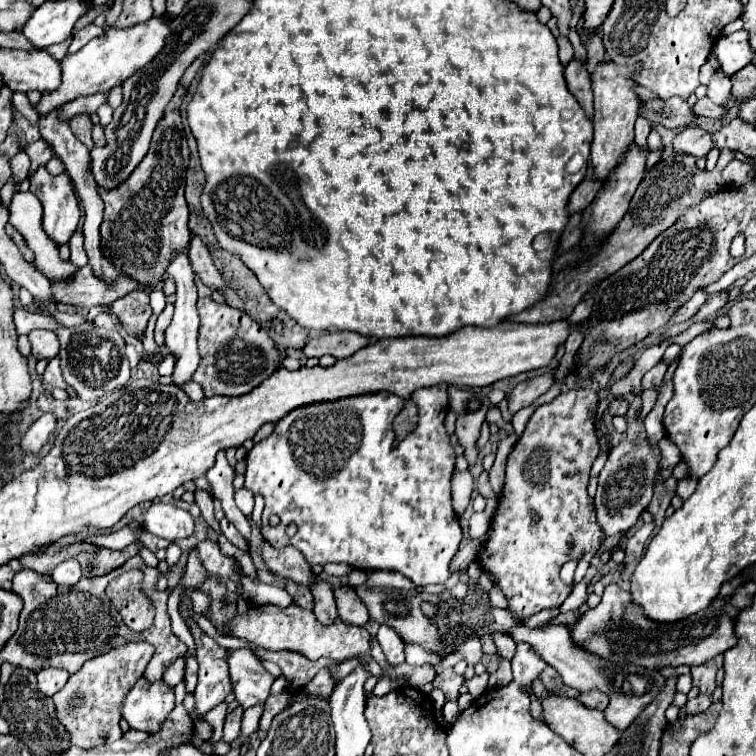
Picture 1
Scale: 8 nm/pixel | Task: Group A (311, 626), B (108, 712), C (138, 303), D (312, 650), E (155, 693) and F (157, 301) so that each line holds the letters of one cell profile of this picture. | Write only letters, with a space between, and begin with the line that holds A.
A D
B
C
E
F

